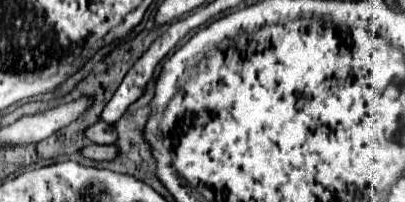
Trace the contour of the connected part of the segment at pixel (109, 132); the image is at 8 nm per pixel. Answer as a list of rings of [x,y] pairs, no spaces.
[[[97,121],[95,125],[91,125],[85,135],[89,137],[89,141],[93,143],[103,143],[103,145],[109,145],[109,143],[115,143],[117,141],[117,133],[113,129],[113,125],[105,123],[105,121]]]

